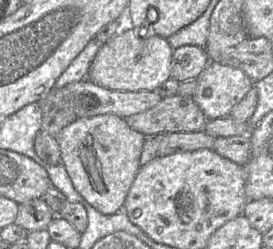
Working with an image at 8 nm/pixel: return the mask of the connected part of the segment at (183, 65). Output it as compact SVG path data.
M184 45L173 50L171 77L179 82L196 79L209 63L203 47Z

